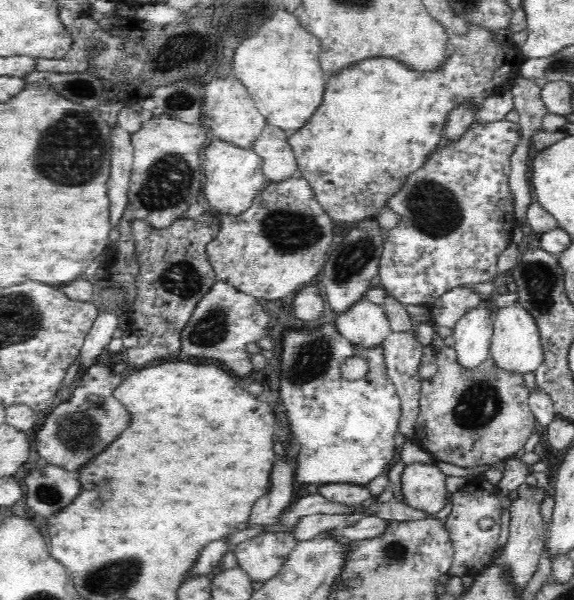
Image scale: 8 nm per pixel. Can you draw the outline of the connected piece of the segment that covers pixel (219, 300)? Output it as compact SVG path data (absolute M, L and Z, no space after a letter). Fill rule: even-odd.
M218 277L212 282L206 293L201 294L194 309L190 312L188 323L180 331L180 359L188 357L206 357L218 359L238 377L246 377L254 371L246 345L260 339L269 338L271 333L268 317L262 309L260 299L239 290ZM250 359L250 361L248 361Z

